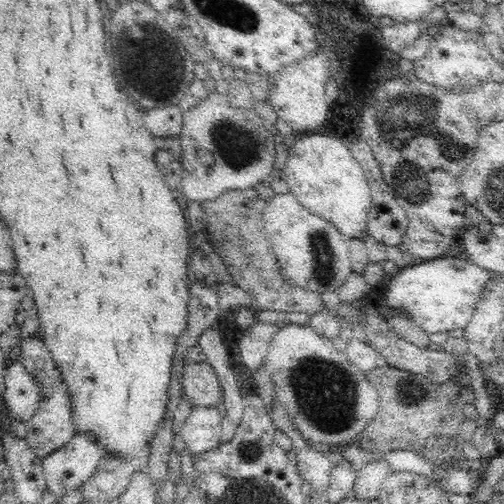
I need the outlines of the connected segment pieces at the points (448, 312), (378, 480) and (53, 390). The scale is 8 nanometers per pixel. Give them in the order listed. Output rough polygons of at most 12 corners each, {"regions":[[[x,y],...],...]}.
{"regions":[[[464,255],[401,268],[382,302],[429,334],[466,328],[493,273]],[[383,459],[358,465],[352,496],[377,499],[392,472]],[[42,336],[19,360],[42,395],[25,442],[44,459],[77,434],[72,401]]]}

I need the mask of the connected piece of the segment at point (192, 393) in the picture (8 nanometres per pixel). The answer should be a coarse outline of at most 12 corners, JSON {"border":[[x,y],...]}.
{"border":[[206,360],[190,361],[181,374],[183,392],[196,406],[223,398]]}

